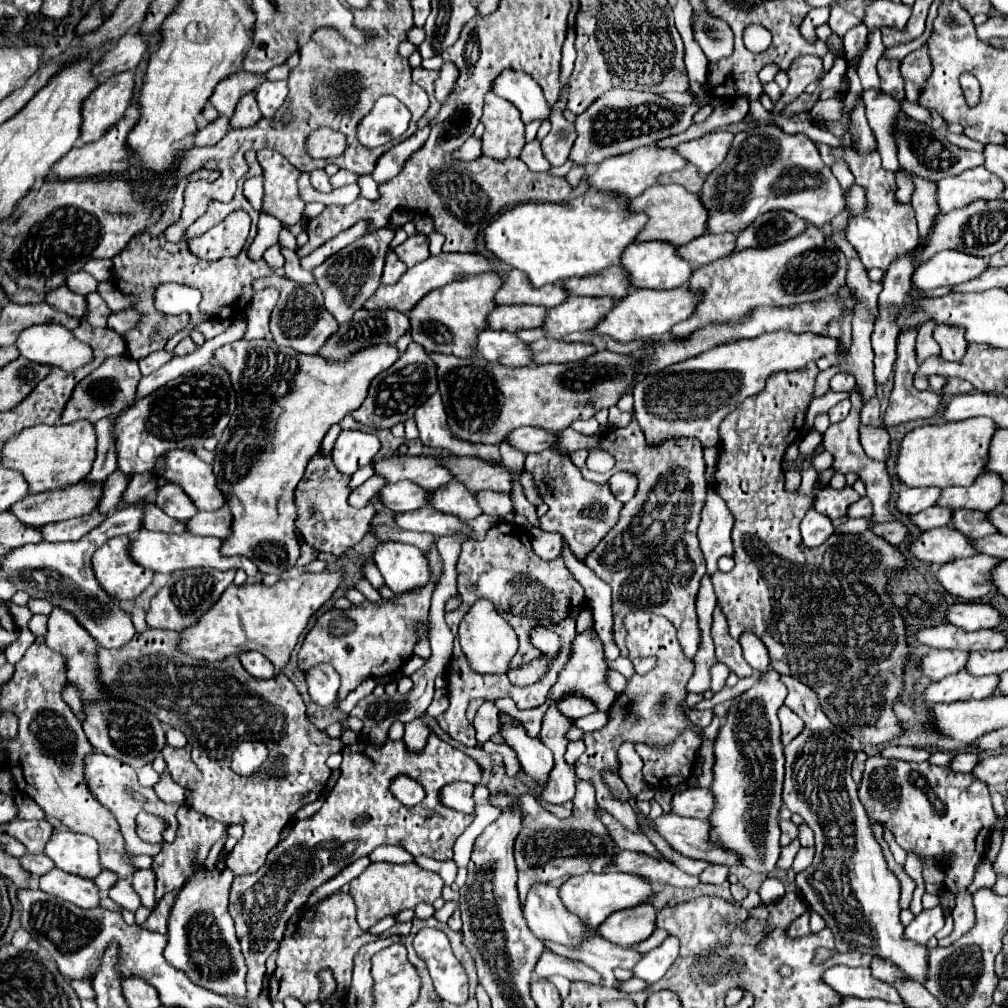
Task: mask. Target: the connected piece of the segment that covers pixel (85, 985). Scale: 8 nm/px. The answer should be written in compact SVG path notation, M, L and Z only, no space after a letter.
M75 980L71 984L71 988L77 992L79 998L95 998L95 992L91 988L91 982L83 982L83 980Z

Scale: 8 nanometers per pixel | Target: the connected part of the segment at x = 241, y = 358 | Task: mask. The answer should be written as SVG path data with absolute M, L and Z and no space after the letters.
M235 340L213 352L213 360L231 374L237 410L215 452L215 478L231 508L231 538L223 540L223 554L247 556L263 574L285 574L299 558L295 528L295 486L307 462L317 454L329 426L357 410L369 382L387 370L399 352L395 346L361 350L341 362L297 354L269 340Z

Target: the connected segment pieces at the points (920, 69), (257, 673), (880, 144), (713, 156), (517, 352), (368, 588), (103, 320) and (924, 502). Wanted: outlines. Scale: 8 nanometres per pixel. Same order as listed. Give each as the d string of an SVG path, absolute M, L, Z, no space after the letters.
M921 46L903 60L901 74L905 80L917 84L917 88L923 88L925 80L931 76L931 60L927 54L927 46Z
M247 652L247 654L241 654L241 664L243 668L255 676L255 678L261 678L261 680L267 680L267 678L273 678L273 666L267 658L263 658L263 654L259 652Z
M865 90L865 106L867 106L867 120L877 140L877 150L883 158L885 170L899 170L895 138L891 138L891 130L895 130L895 118L899 118L899 104L879 90Z
M715 132L715 134L705 134L697 140L689 140L683 142L679 146L675 146L673 150L685 158L687 162L695 164L699 174L709 174L711 170L715 170L727 156L729 146L731 146L733 134L729 132Z
M481 330L475 346L489 362L499 362L503 366L531 366L531 350L511 332Z
M366 578L361 579L355 586L355 588L360 591L367 600L371 602L378 602L382 597L375 590Z
M93 292L93 294L87 296L87 304L89 304L87 322L89 322L91 326L105 326L105 324L107 324L107 318L109 318L109 314L111 314L109 306L105 304L105 300L103 300L97 292Z
M901 488L895 506L903 514L917 514L933 506L939 494L941 494L939 488Z

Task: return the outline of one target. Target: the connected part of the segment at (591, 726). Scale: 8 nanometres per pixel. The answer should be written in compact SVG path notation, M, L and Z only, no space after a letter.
M595 712L595 714L583 716L583 718L575 718L573 726L583 732L593 732L593 730L603 728L607 722L609 722L609 712Z

